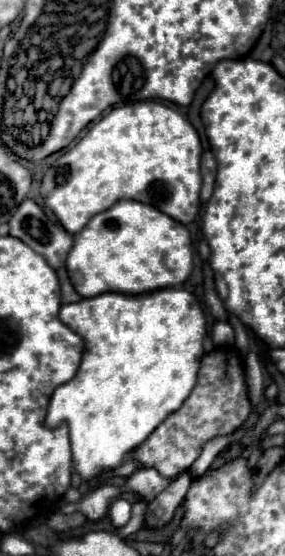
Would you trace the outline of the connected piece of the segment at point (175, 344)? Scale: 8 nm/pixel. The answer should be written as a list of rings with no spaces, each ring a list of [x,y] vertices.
[[[167,287],[141,295],[101,293],[91,299],[63,305],[59,319],[85,339],[85,353],[77,375],[55,389],[45,425],[57,427],[63,421],[69,425],[73,467],[83,481],[87,481],[103,469],[121,465],[129,451],[133,451],[137,443],[143,443],[167,415],[177,411],[189,397],[197,383],[197,371],[203,357],[205,315],[191,291]]]

